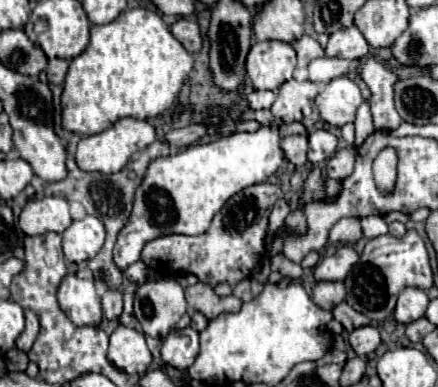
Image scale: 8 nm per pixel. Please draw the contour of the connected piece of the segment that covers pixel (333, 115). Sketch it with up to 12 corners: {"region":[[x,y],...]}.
{"region":[[348,76],[330,80],[316,96],[322,120],[354,122],[364,98]]}

